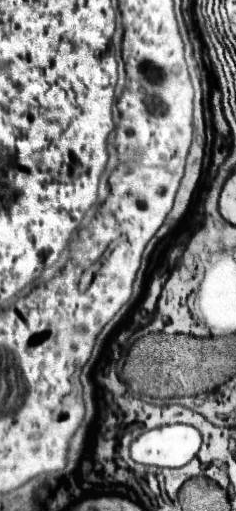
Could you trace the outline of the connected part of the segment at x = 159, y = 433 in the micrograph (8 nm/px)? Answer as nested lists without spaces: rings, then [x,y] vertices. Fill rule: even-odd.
[[[166,425],[136,437],[130,445],[130,459],[152,467],[184,467],[202,445],[198,429],[192,425]]]

